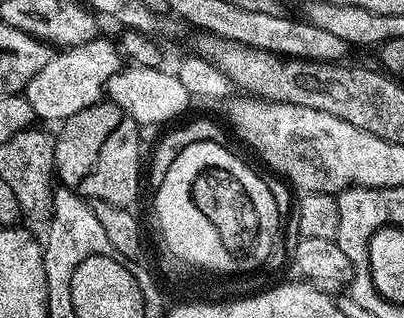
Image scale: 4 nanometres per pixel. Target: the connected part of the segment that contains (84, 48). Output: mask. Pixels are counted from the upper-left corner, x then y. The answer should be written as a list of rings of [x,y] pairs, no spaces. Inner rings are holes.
[[[104,37],[58,50],[53,59],[47,61],[47,65],[43,65],[43,69],[39,69],[39,73],[35,73],[35,77],[31,77],[31,81],[25,86],[25,100],[31,105],[38,120],[70,119],[75,113],[102,102],[109,78],[122,70],[121,59],[123,60],[123,55],[118,44]]]

